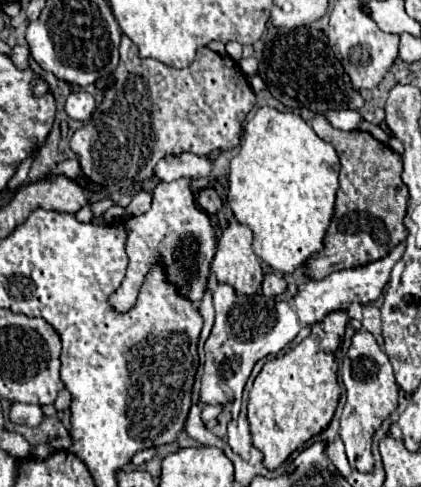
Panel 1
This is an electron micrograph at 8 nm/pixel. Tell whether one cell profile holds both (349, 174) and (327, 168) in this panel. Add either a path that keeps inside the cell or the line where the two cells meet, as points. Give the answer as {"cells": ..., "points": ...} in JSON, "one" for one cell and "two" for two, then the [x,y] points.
{"cells":"two","points":[[329,225],[333,218],[335,199],[339,188],[341,164],[334,147],[328,144],[328,142],[324,142],[314,132],[310,123]]}

